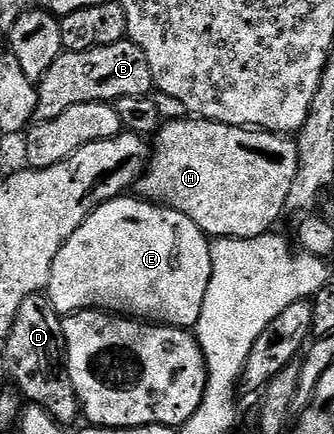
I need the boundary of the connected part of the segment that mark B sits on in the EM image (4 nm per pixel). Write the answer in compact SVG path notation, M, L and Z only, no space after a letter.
M125 41L98 49L64 51L39 79L38 90L40 103L36 107L36 119L45 123L74 105L112 103L122 97L151 96L154 84L146 53L142 53L137 43Z

